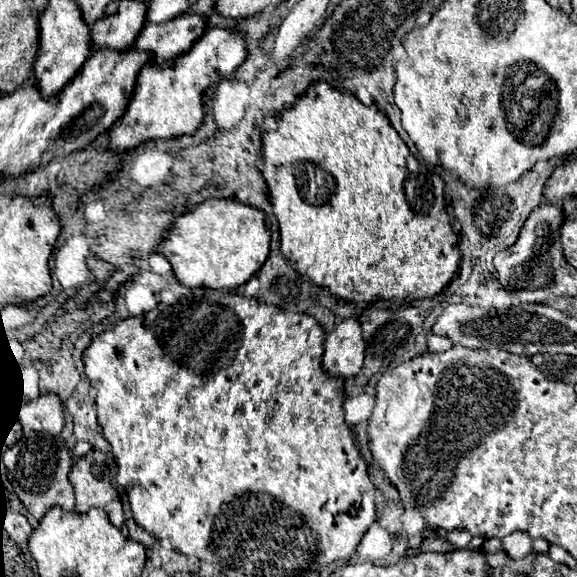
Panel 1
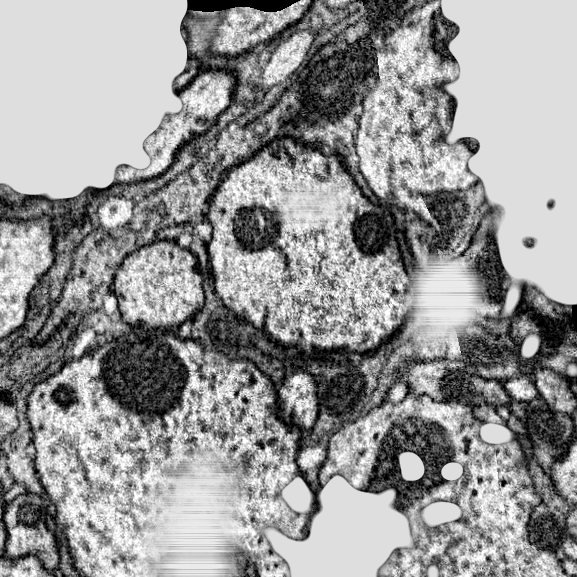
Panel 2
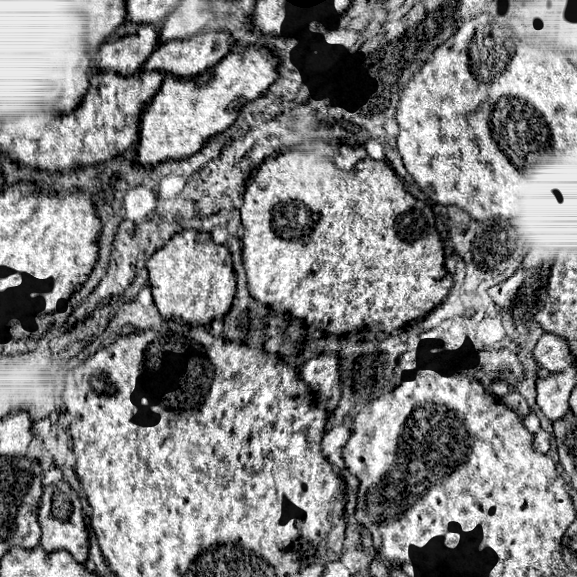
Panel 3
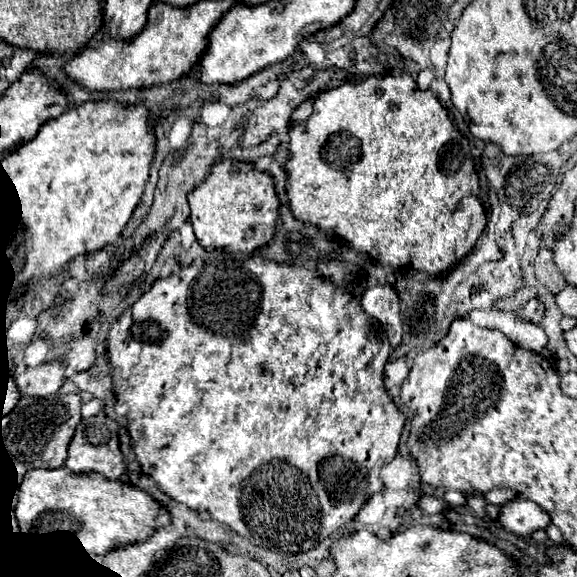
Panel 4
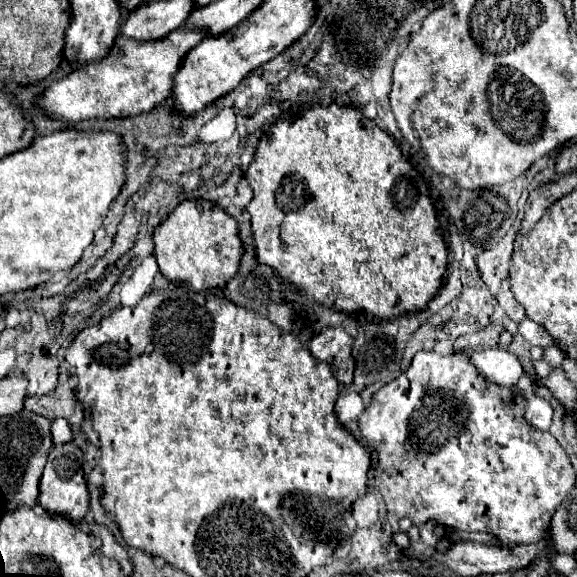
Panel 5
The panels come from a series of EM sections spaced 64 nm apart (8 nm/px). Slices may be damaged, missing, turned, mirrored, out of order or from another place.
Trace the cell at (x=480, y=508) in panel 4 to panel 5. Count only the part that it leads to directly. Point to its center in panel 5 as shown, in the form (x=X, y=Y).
(x=431, y=534)

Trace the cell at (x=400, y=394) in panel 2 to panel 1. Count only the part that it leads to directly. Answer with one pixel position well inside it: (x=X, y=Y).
(x=436, y=344)

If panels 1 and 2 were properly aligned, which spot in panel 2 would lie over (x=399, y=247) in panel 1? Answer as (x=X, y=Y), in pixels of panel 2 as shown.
(x=345, y=289)

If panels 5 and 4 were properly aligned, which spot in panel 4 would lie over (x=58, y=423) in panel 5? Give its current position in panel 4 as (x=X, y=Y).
(x=97, y=397)

